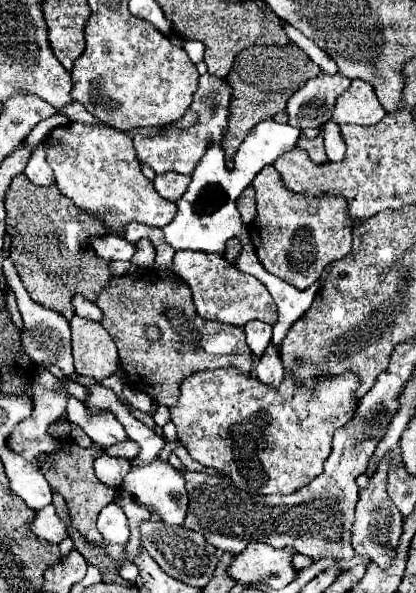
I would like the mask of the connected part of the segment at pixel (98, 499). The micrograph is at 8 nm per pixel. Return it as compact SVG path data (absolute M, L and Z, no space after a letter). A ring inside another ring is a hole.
M72 444L72 446L68 446L68 450L56 450L50 456L40 454L38 462L36 462L36 466L42 470L44 478L48 480L48 484L66 500L68 514L72 518L72 526L82 534L82 538L86 538L94 546L104 544L104 538L96 528L98 512L104 506L108 506L110 502L114 502L116 492L118 492L118 488L102 484L94 474L92 466L94 466L94 460L100 452L102 452L102 446L98 446L98 444L92 444L92 448L82 448L78 444Z

